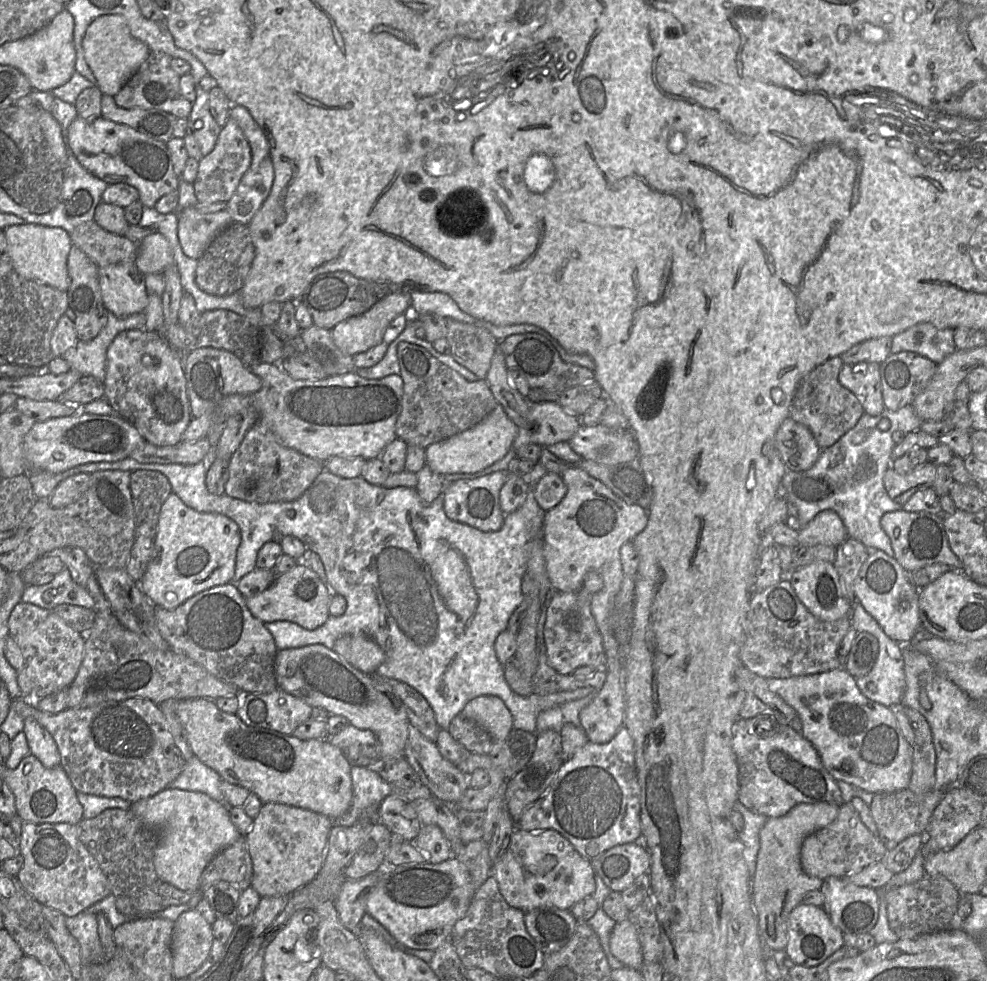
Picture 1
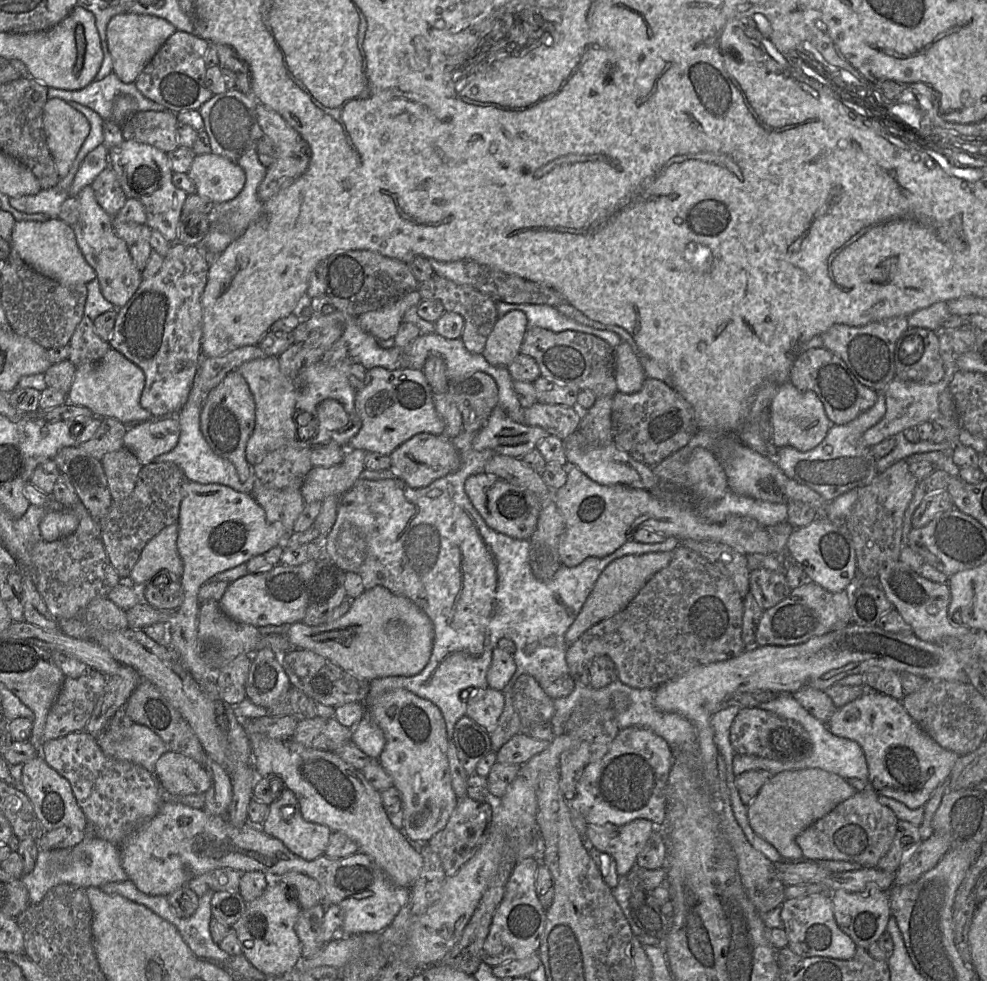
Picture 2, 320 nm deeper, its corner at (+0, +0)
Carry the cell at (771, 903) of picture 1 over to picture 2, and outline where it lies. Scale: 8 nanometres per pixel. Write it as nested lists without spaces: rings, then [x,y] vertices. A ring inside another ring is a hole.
[[[819,768],[783,771],[766,781],[748,805],[748,822],[757,835],[779,852],[783,860],[799,861],[803,857],[796,842],[797,836],[857,792],[846,779]]]

